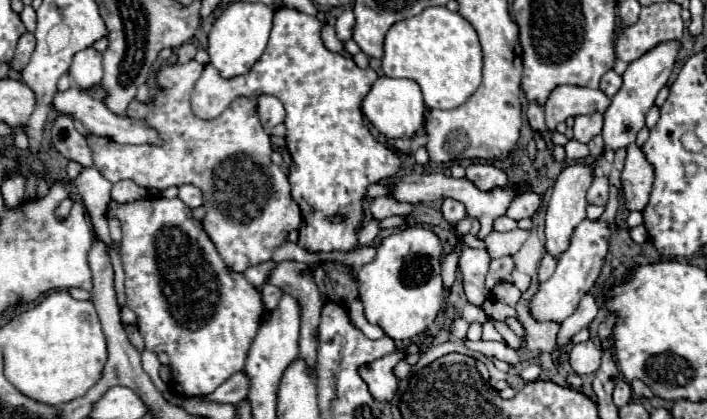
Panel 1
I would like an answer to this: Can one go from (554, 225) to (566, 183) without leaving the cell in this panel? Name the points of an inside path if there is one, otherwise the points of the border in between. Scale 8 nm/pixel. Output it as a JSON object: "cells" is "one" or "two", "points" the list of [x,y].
{"cells":"one","points":[[559,212]]}

